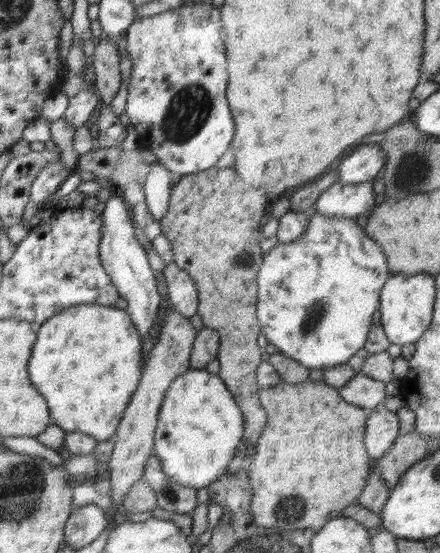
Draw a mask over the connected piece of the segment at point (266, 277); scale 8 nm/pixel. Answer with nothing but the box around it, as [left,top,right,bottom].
[256,211,390,369]

